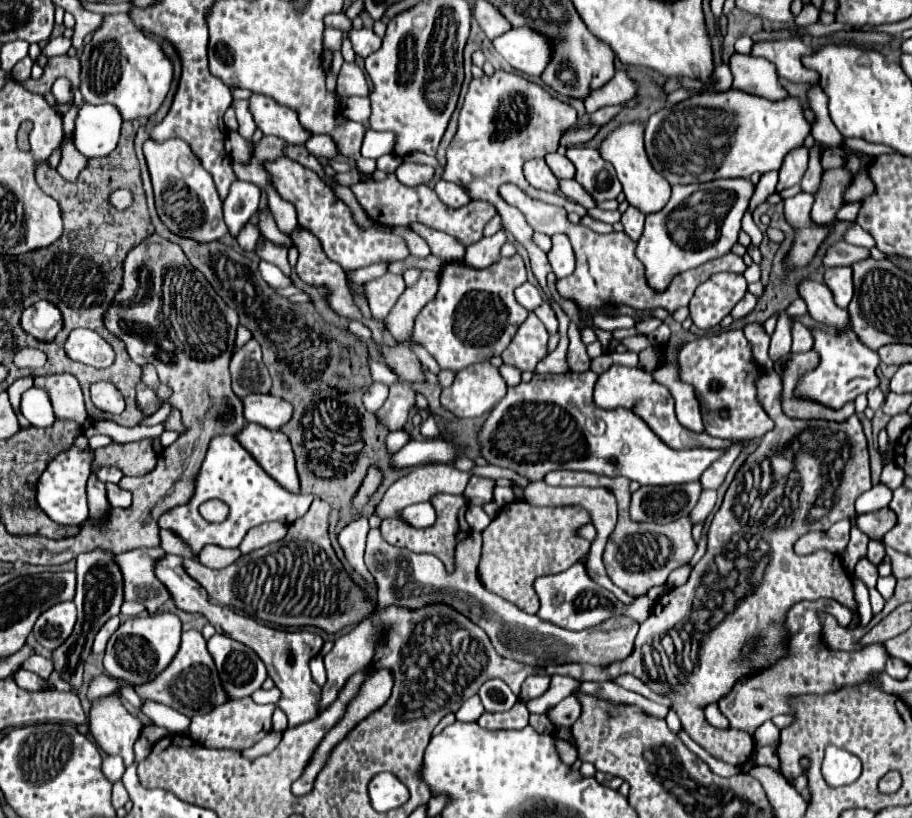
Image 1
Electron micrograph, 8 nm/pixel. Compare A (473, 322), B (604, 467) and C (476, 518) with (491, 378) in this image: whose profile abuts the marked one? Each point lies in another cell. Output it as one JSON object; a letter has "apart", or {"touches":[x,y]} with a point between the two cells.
{"A":{"touches":[471,363]},"B":{"touches":[501,400]},"C":"apart"}

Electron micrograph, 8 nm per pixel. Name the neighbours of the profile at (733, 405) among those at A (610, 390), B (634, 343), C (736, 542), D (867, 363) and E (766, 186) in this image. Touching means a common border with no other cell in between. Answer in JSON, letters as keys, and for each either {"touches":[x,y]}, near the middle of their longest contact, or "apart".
{"A":{"touches":[721,437]},"B":"apart","C":{"touches":[764,407]},"D":"apart","E":"apart"}

